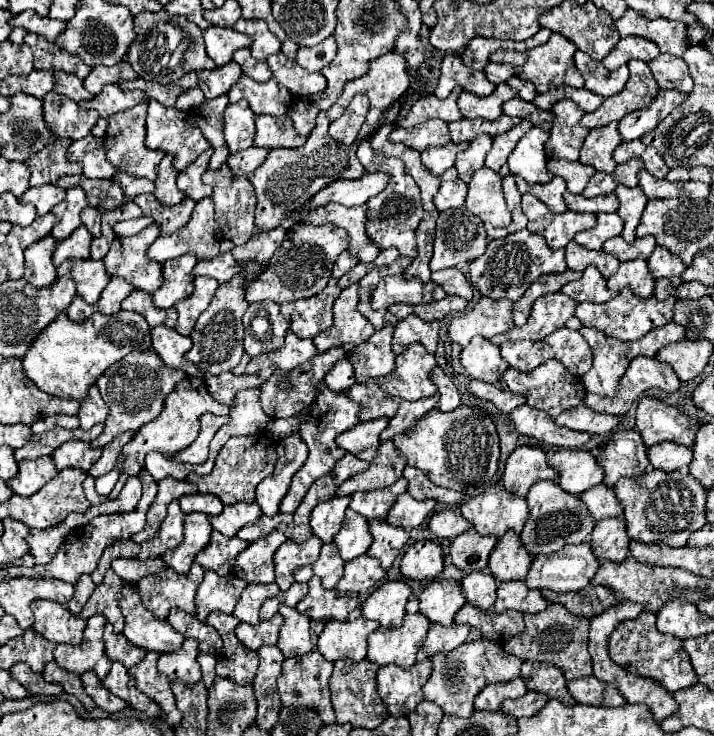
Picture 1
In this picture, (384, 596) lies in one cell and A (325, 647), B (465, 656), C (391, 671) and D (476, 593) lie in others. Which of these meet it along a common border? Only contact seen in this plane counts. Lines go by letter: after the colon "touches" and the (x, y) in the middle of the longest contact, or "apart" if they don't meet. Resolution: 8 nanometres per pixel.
A: touches (371, 620)
B: apart
C: apart
D: apart

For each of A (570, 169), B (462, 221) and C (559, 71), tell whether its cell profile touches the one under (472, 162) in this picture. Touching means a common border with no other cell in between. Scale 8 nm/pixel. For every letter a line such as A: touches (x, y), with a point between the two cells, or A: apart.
A: apart
B: apart
C: apart

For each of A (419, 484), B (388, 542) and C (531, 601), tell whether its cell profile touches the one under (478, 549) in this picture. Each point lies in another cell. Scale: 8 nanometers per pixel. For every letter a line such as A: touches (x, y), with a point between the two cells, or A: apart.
A: apart
B: apart
C: apart

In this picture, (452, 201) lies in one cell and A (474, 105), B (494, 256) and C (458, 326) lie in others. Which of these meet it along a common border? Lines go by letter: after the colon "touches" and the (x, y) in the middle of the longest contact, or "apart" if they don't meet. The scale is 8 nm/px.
A: apart
B: apart
C: apart

